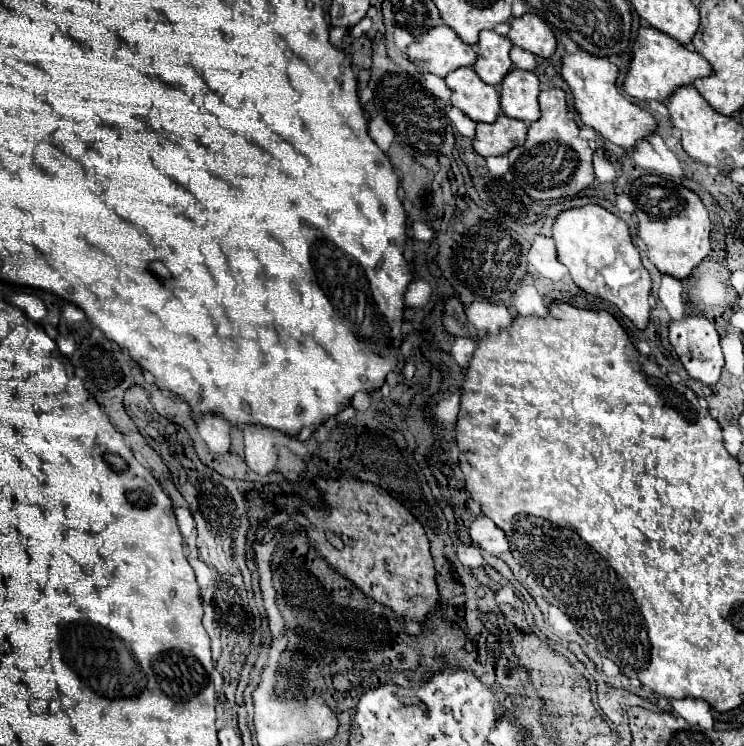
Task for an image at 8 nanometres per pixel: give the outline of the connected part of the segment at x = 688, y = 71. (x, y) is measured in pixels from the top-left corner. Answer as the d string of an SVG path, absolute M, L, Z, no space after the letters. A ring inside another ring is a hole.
M640 28L638 38L634 42L630 70L624 80L624 90L636 100L666 102L678 88L690 86L696 78L706 78L710 74L712 66L696 50L676 44L676 40L668 38L664 32L658 32L656 28Z

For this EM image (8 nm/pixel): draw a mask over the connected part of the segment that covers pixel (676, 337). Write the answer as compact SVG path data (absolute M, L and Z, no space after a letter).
M686 316L680 322L670 322L670 332L668 332L670 344L674 346L680 362L684 364L686 372L704 382L706 386L716 384L720 380L720 372L724 366L724 356L720 350L720 342L718 342L718 332L714 328L714 324L710 320L706 320L704 316Z

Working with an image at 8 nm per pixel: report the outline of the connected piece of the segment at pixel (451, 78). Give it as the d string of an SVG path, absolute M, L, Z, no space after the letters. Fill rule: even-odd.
M458 68L446 76L452 90L452 106L460 108L474 122L494 122L500 112L500 98L494 86L484 84L472 68Z

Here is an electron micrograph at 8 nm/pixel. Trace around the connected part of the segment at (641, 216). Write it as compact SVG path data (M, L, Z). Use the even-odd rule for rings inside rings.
M656 174L638 178L630 188L630 196L636 204L638 236L646 244L648 260L660 274L684 280L710 252L710 220L702 200L682 184Z

